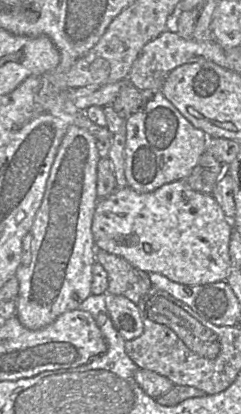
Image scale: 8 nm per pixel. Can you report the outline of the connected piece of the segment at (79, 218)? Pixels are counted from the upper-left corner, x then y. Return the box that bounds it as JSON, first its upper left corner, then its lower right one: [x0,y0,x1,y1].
[17,125,100,330]

